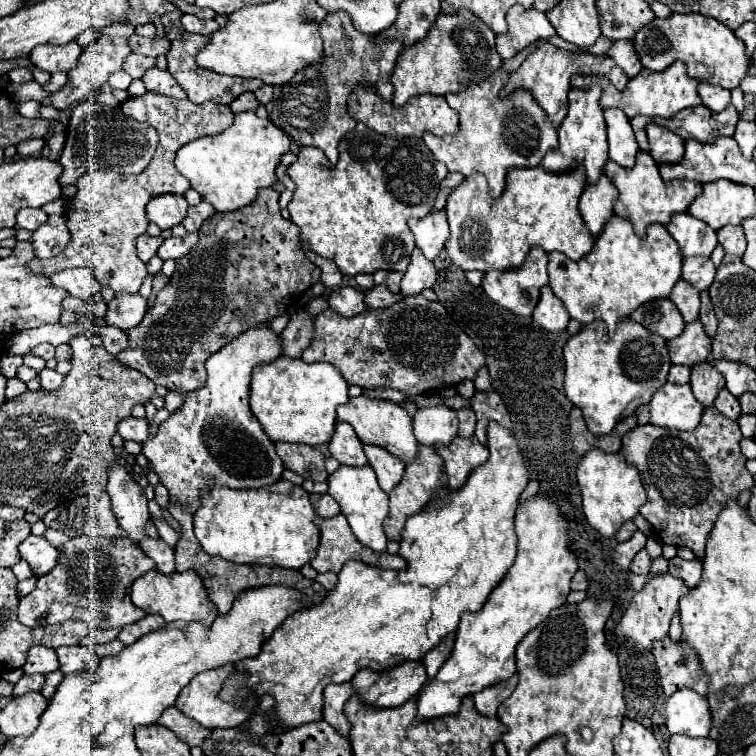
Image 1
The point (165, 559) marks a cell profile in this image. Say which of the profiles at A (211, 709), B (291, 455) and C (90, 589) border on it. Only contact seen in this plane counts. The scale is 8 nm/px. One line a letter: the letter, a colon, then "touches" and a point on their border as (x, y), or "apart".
A: apart
B: apart
C: touches (147, 556)

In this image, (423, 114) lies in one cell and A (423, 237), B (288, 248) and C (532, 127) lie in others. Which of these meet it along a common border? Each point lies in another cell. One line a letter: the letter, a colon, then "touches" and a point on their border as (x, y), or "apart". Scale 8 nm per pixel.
A: apart
B: apart
C: touches (458, 122)

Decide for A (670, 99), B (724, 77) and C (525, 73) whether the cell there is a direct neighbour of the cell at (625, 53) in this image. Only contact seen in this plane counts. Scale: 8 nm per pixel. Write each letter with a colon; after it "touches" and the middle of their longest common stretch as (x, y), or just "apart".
A: touches (636, 74)
B: touches (637, 54)
C: touches (617, 66)

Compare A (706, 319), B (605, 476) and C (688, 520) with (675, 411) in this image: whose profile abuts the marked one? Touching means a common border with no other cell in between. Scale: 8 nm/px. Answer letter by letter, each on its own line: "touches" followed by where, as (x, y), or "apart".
A: apart
B: apart
C: touches (678, 428)

